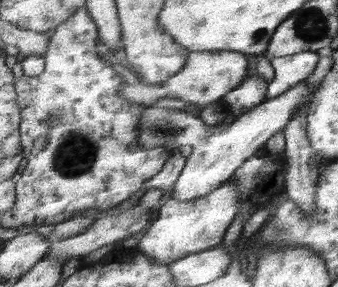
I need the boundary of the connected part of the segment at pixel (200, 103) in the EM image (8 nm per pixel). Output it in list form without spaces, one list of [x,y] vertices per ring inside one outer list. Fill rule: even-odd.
[[[192,51],[188,64],[177,76],[163,84],[149,84],[145,81],[138,85],[128,84],[122,89],[121,95],[128,100],[151,106],[165,97],[179,98],[186,101],[188,110],[195,112],[198,111],[196,107],[200,107],[202,111],[209,104],[219,103],[230,91],[237,89],[237,86],[243,85],[251,71],[247,56],[248,54],[238,51]]]

